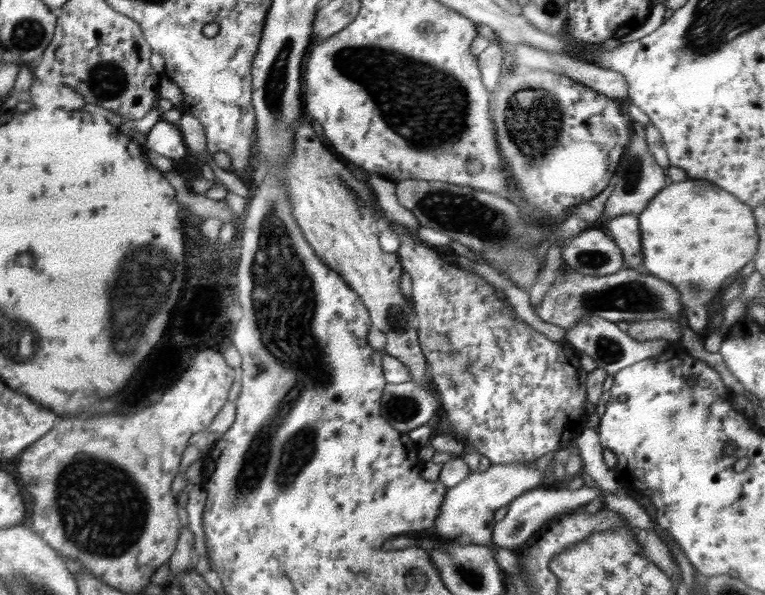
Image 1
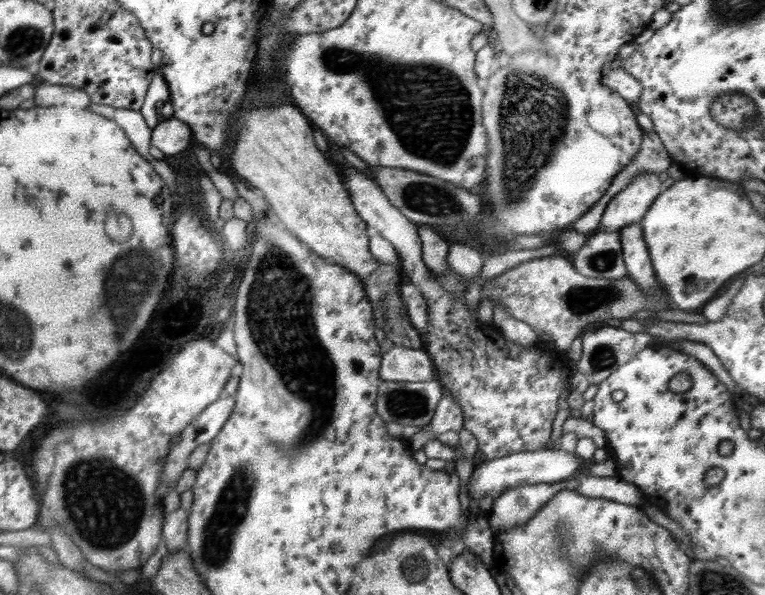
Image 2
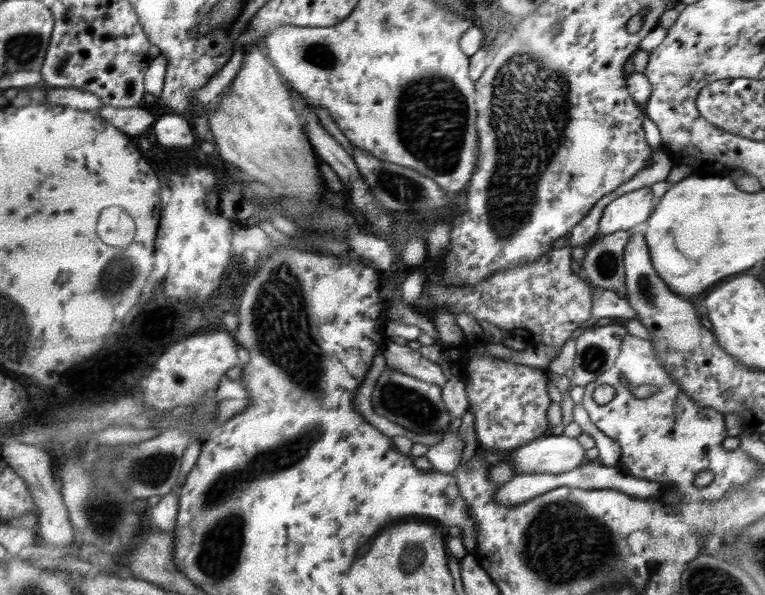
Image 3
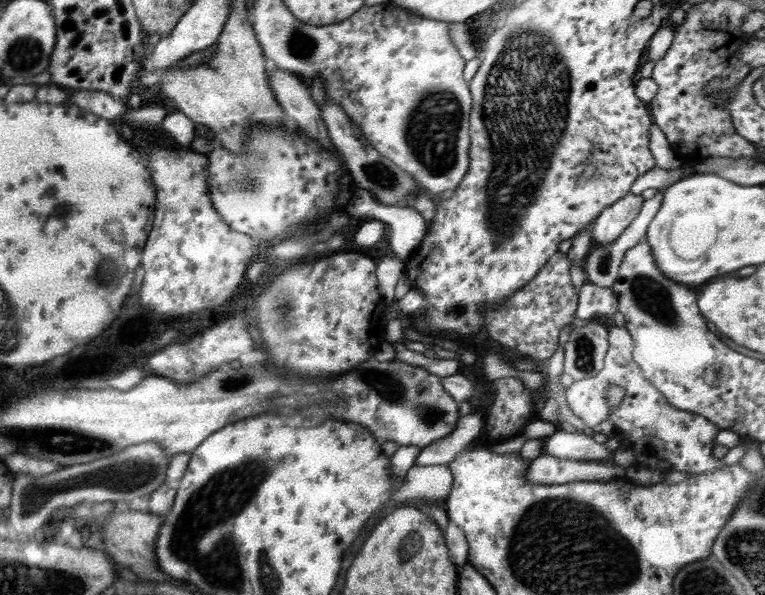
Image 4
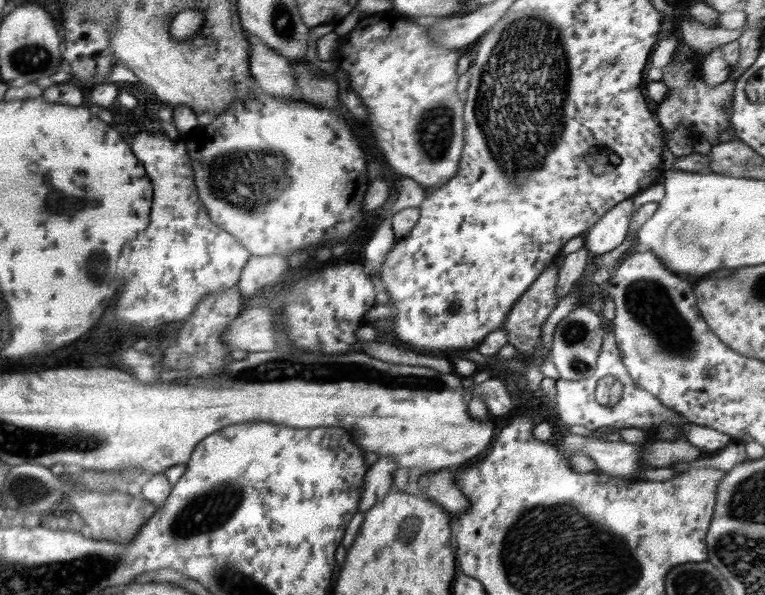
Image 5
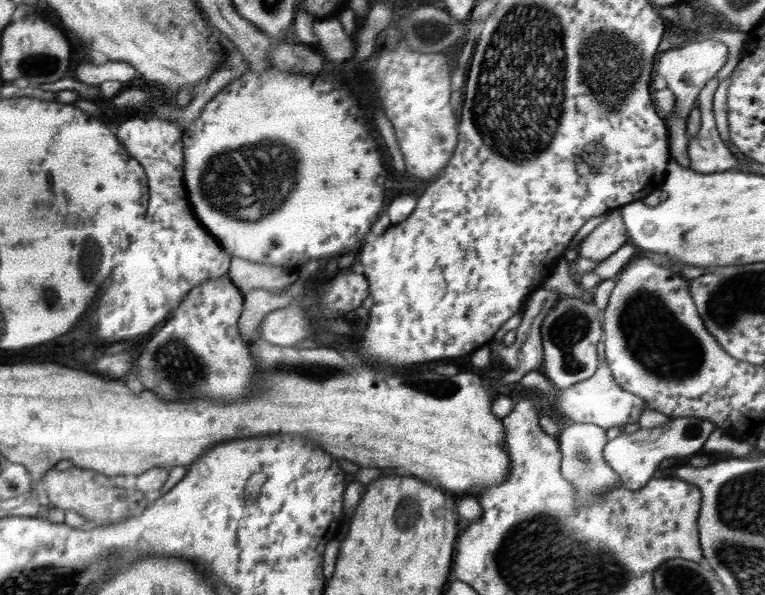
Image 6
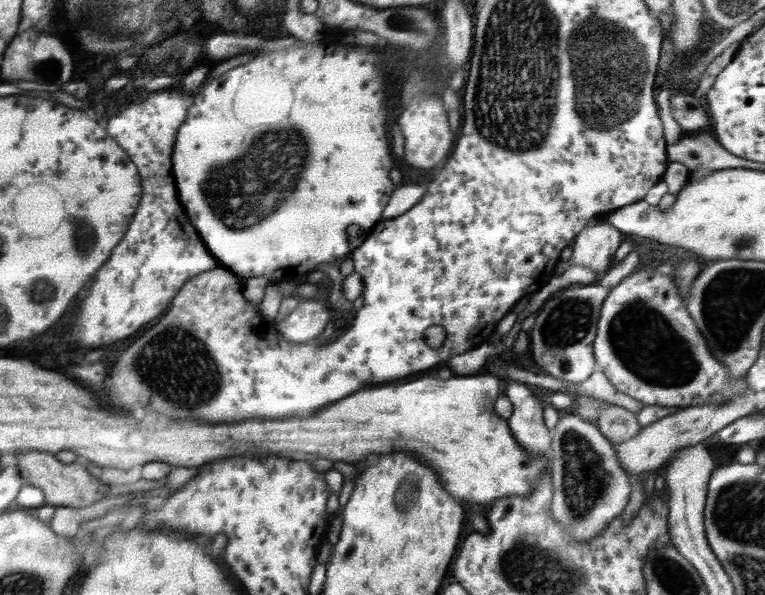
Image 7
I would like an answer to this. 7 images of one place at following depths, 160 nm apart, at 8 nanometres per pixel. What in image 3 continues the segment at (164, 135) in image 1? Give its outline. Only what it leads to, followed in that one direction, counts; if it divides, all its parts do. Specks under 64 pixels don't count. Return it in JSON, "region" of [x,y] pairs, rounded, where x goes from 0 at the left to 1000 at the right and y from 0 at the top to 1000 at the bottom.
{"region":[[[220,188],[217,195],[207,195],[201,208],[201,225],[207,239],[217,249],[248,245],[254,242],[256,232],[251,205],[227,188]]]}

